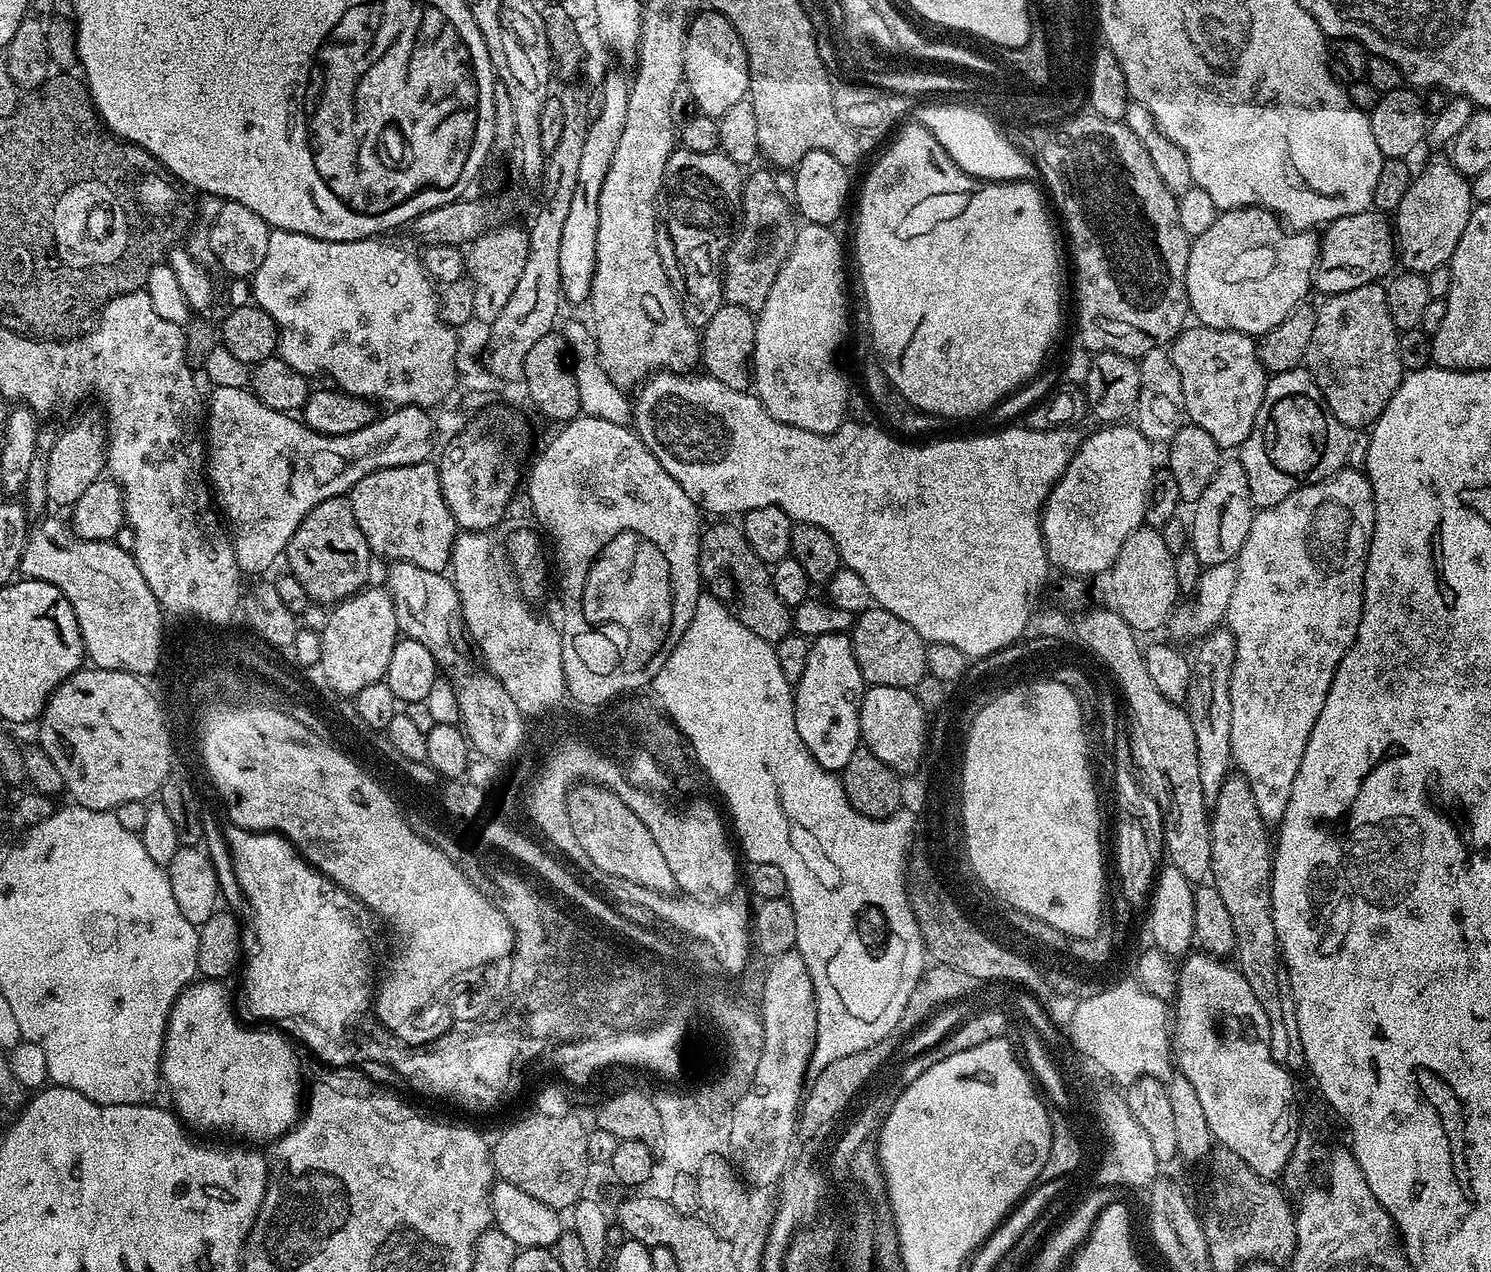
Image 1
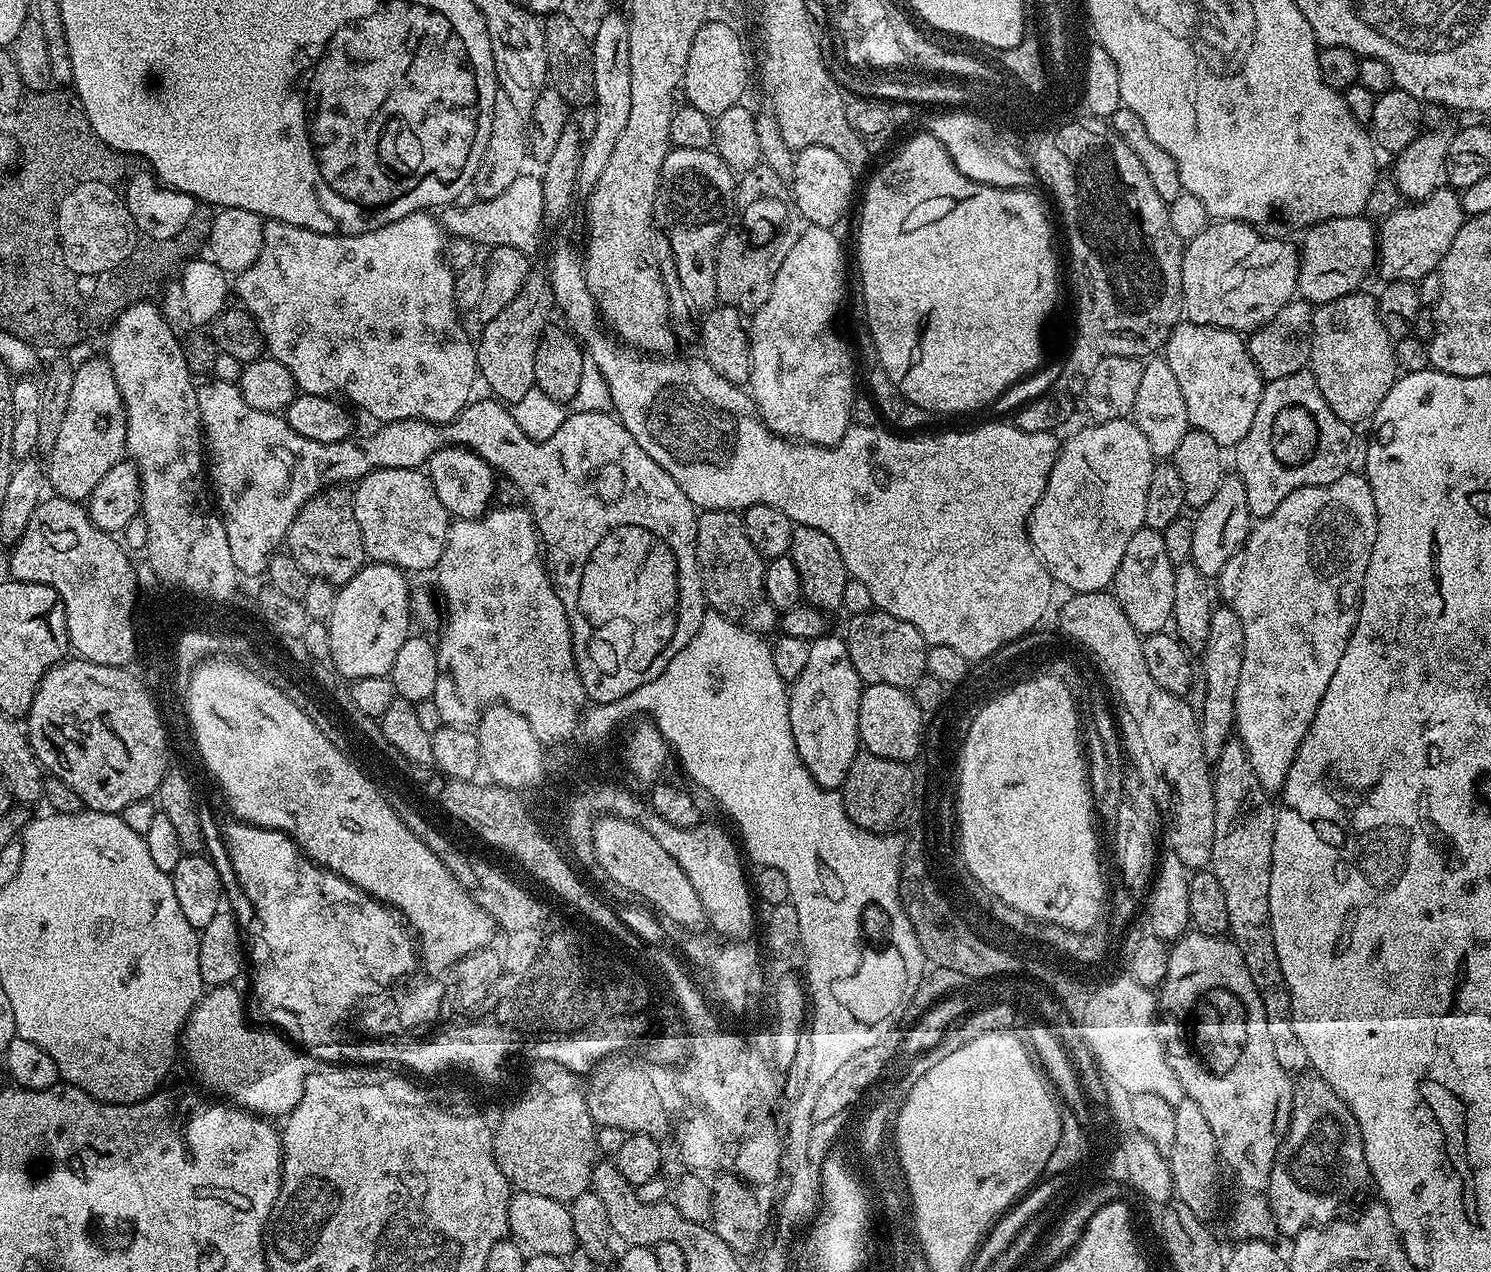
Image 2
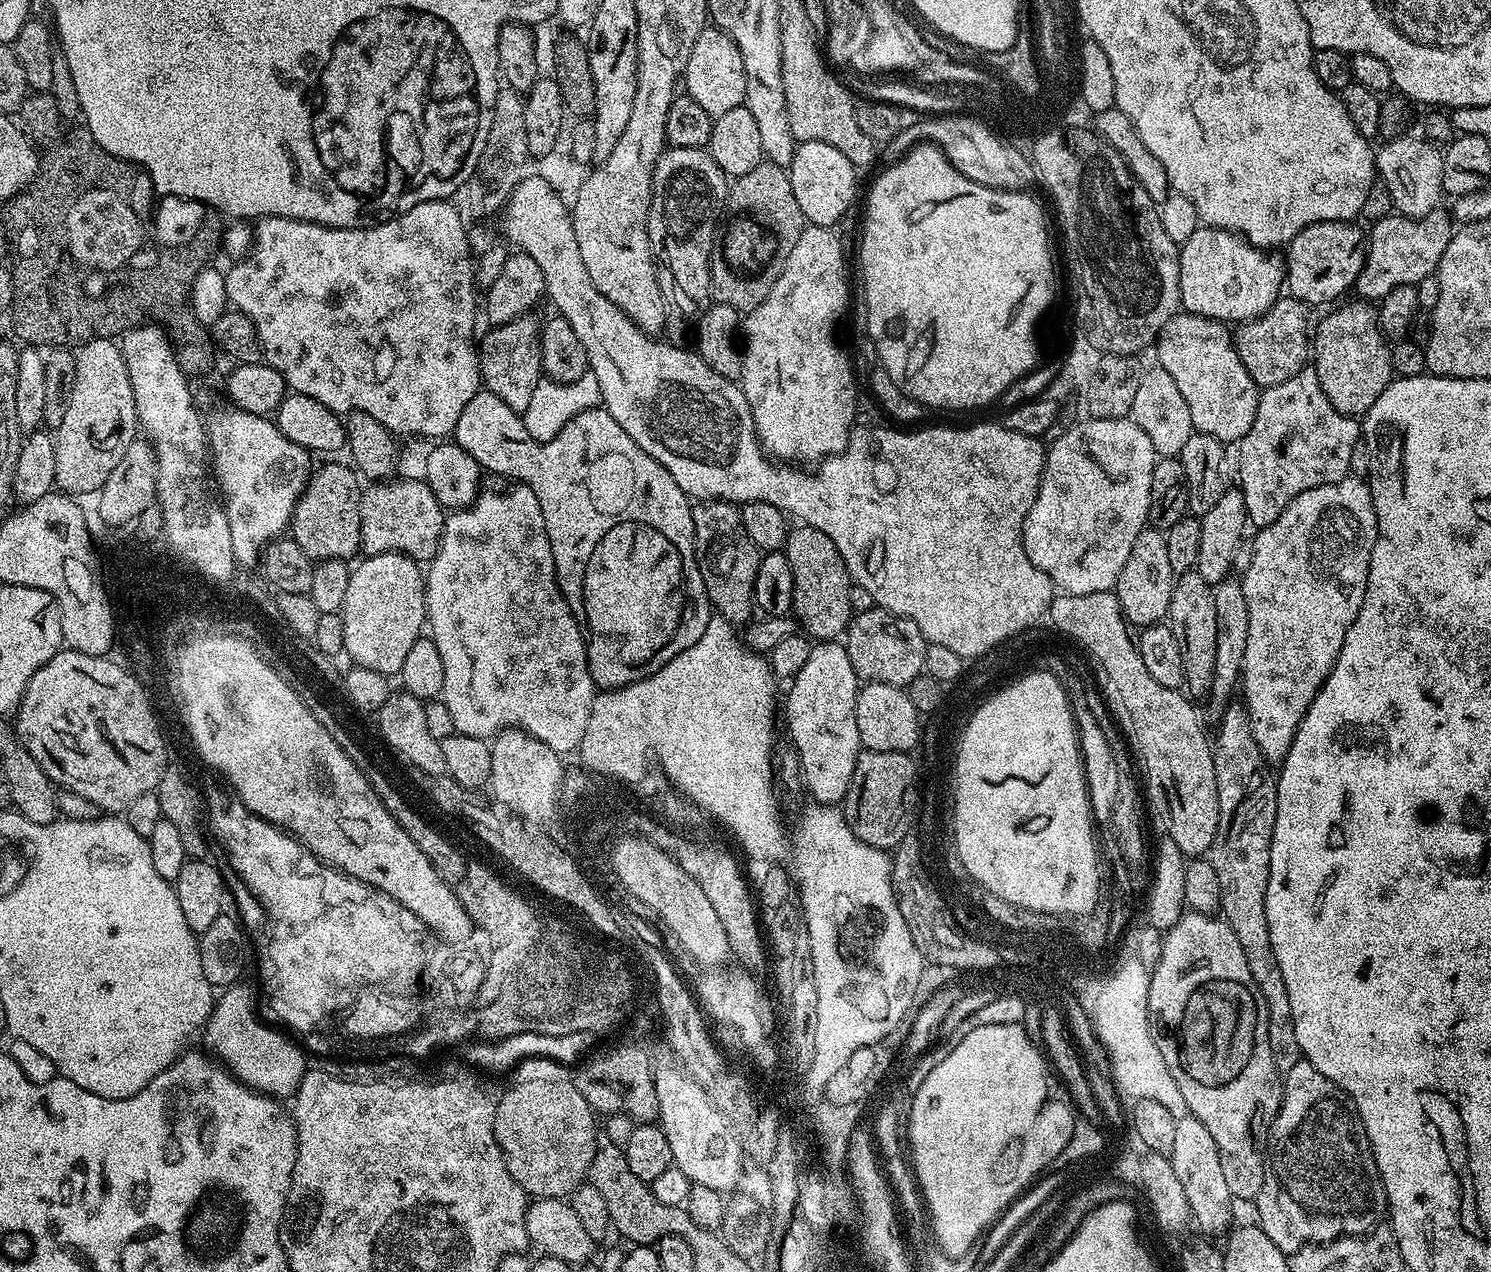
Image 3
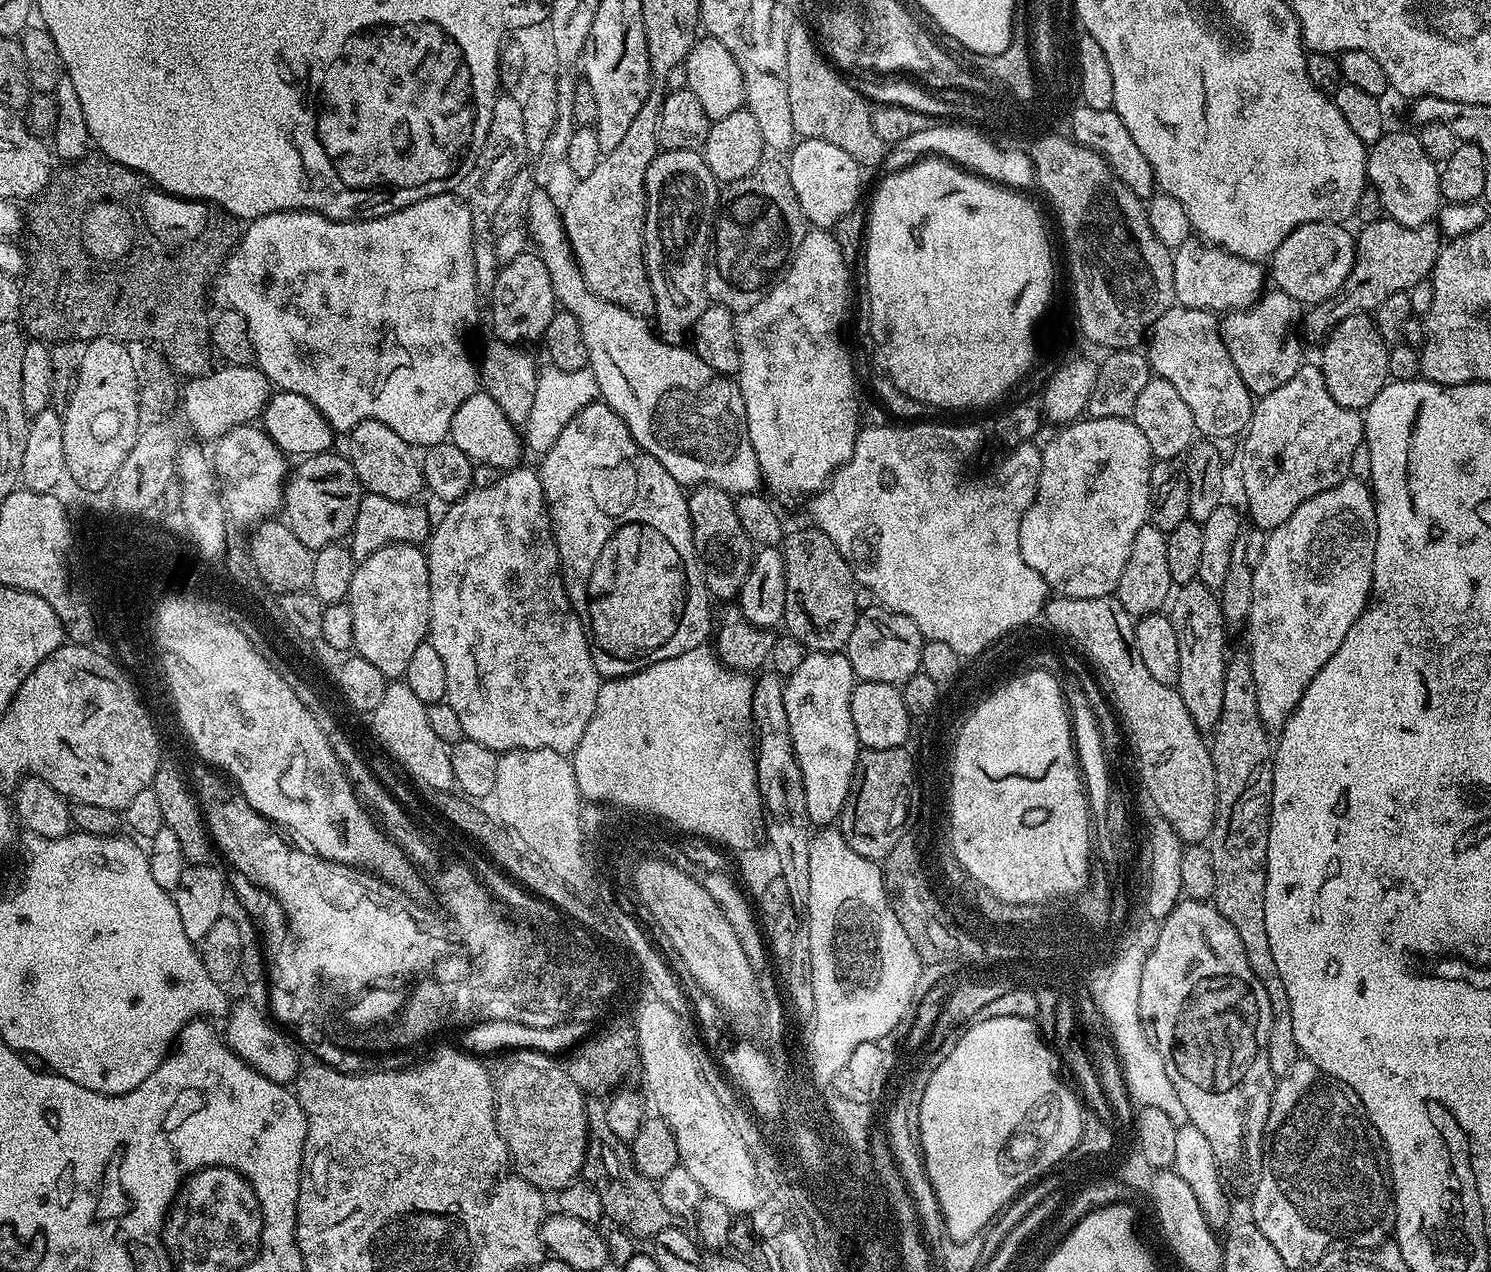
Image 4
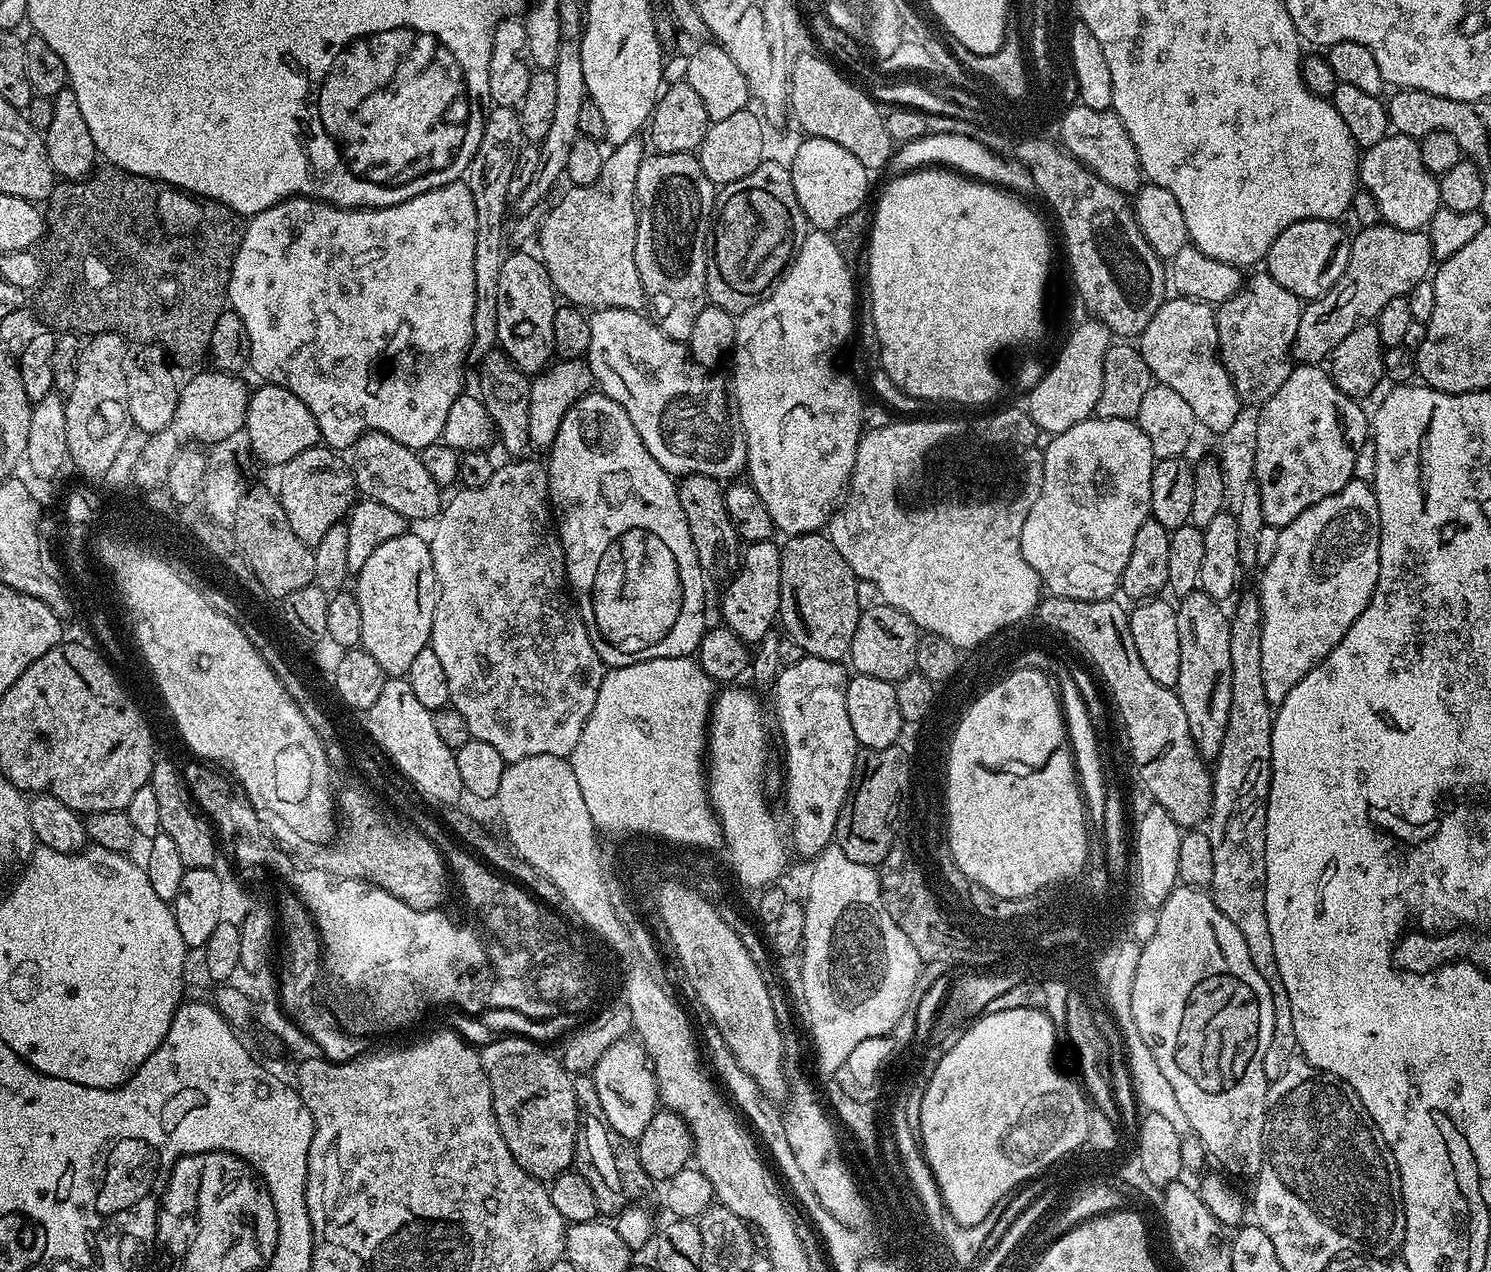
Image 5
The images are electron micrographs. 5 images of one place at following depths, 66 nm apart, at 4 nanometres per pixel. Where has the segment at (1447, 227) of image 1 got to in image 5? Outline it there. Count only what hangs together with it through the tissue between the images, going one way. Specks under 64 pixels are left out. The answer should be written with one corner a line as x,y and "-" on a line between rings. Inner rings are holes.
1381,222
1369,228
1360,228
1357,233
1357,236
1351,237
1350,258
1342,278
1338,278
1336,285
1324,296
1303,305
1296,341
1292,343
1293,357
1299,363
1323,365
1331,357
1338,342
1350,334
1350,330
1365,322
1375,321
1376,315
1382,306
1386,306
1386,302
1390,302
1390,298
1407,296
1411,288
1418,286
1418,282
1422,282
1433,271
1434,257
1427,231
1402,230

